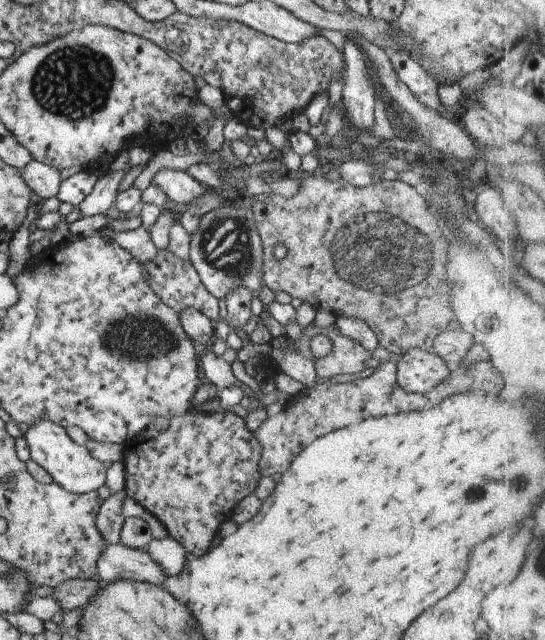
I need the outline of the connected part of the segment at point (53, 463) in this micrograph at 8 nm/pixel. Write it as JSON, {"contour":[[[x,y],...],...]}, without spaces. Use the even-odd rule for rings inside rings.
{"contour":[[[38,420],[36,424],[28,426],[23,437],[30,450],[30,459],[46,470],[52,481],[59,484],[66,492],[84,494],[96,491],[104,484],[105,467],[90,456],[85,446],[74,444],[62,426],[50,422],[50,420]]]}

